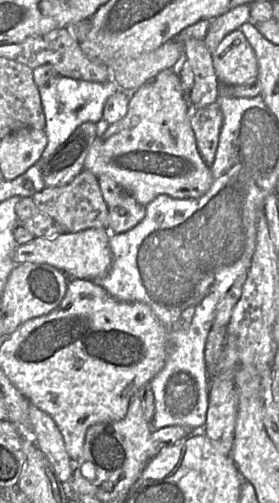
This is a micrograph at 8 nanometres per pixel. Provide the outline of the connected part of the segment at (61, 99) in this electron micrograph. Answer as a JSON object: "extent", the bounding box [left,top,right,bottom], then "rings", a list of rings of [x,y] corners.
{"extent":[38,74,120,163],"rings":[[[60,74],[50,78],[45,85],[38,87],[38,89],[45,114],[45,132],[48,140],[38,163],[42,163],[52,156],[79,125],[88,121],[97,123],[103,119],[106,100],[120,90],[114,80],[91,82],[73,79]]]}

